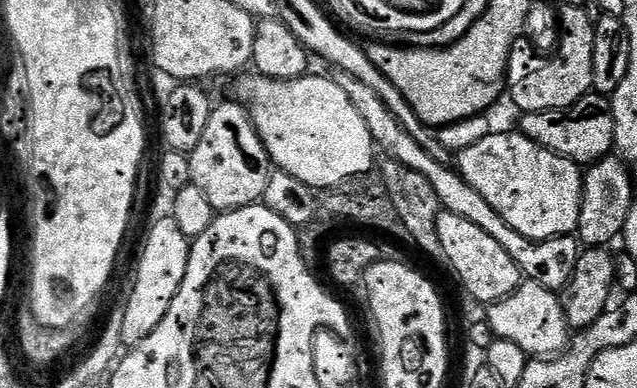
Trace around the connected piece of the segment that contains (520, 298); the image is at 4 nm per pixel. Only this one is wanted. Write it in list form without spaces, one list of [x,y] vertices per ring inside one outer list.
[[[525,279],[521,286],[502,301],[495,301],[487,309],[487,320],[494,338],[516,343],[533,359],[549,359],[566,352],[571,341],[571,326],[556,292],[539,283]]]

